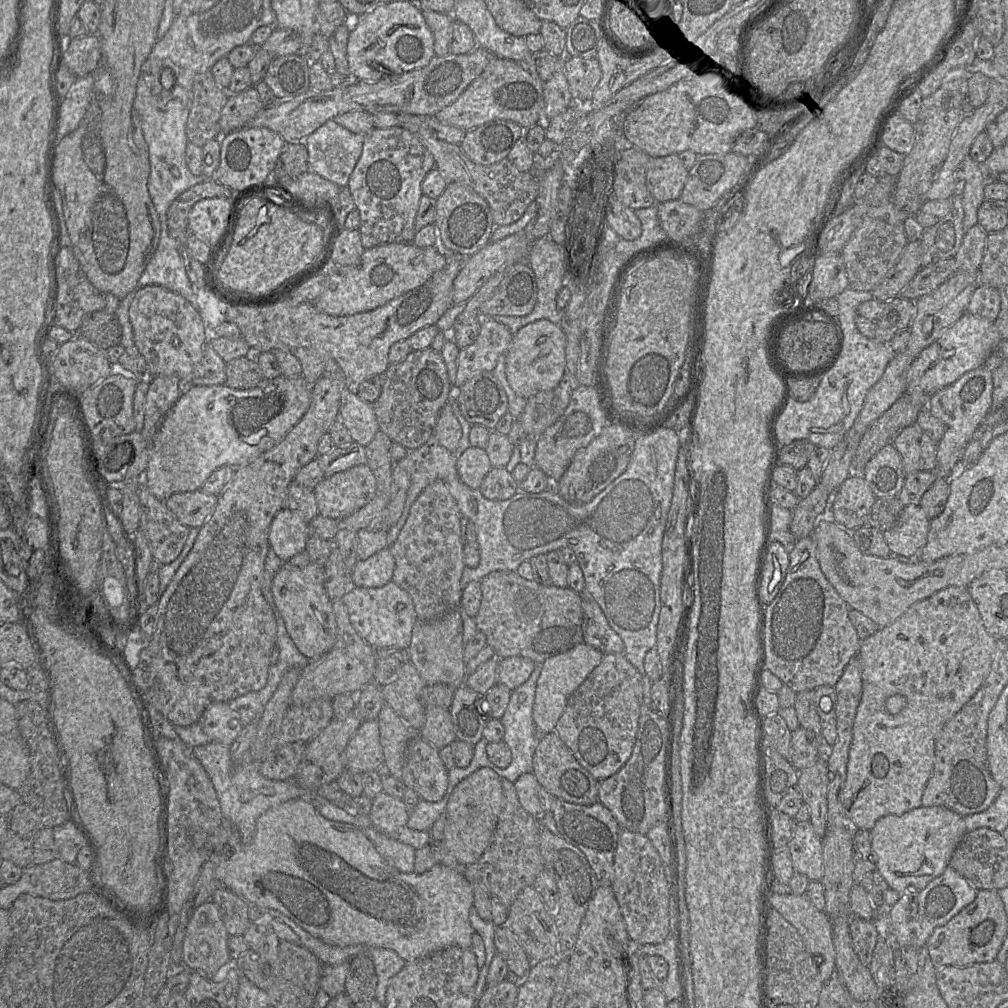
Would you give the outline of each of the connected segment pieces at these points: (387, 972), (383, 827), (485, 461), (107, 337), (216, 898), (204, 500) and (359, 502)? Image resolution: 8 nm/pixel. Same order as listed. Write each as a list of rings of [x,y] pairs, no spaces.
[[[368,947],[367,954],[374,964],[377,975],[375,999],[381,1005],[385,1005],[387,986],[406,962],[395,951],[383,947]]]
[[[381,792],[372,800],[370,819],[372,826],[384,833],[393,833],[407,826],[410,811],[401,798]]]
[[[470,446],[457,461],[460,479],[471,489],[479,489],[492,465],[485,449]]]
[[[99,310],[84,315],[75,335],[84,337],[99,349],[106,351],[120,344],[122,329],[115,313]]]
[[[221,885],[209,901],[217,906],[229,936],[239,936],[246,932],[251,923],[248,902]]]
[[[202,490],[171,495],[165,504],[188,528],[200,528],[215,509],[218,496],[206,494]]]
[[[367,464],[323,479],[314,488],[318,513],[324,517],[340,519],[366,504],[376,494],[376,479]]]

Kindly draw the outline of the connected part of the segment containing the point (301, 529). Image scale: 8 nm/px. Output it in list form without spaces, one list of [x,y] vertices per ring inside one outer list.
[[[286,507],[275,515],[270,526],[269,544],[283,562],[306,551],[309,523],[300,513]]]

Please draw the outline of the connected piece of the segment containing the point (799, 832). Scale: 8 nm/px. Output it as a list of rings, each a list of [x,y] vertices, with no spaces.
[[[810,821],[796,822],[788,849],[794,873],[800,873],[810,881],[821,880],[823,875],[822,840],[816,835]]]

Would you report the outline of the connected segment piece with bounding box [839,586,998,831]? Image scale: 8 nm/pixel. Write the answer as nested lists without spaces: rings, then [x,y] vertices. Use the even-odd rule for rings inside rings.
[[[951,586],[911,605],[892,624],[861,641],[862,696],[852,728],[846,779],[839,792],[840,806],[859,829],[870,831],[884,816],[922,806],[922,794],[934,767],[938,733],[984,682],[996,640],[986,631],[968,588]]]

